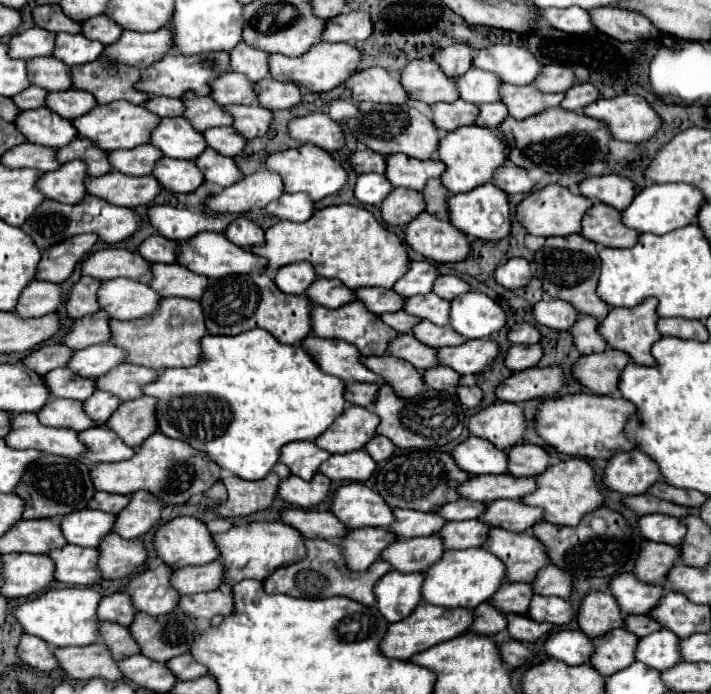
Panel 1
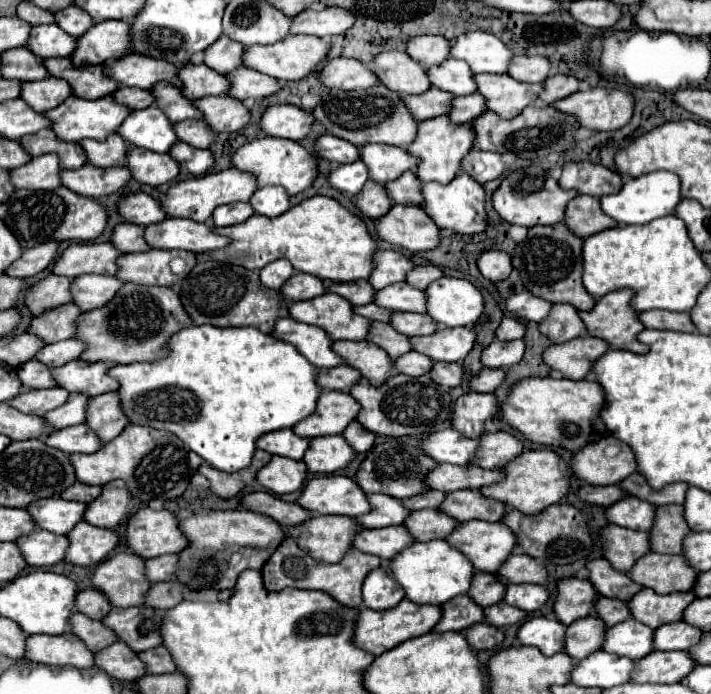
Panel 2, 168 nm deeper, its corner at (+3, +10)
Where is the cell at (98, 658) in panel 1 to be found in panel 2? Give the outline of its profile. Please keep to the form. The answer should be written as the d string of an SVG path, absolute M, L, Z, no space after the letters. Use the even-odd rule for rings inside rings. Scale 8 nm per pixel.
M63 632L63 636L27 636L25 658L49 666L93 668L93 652L71 632Z

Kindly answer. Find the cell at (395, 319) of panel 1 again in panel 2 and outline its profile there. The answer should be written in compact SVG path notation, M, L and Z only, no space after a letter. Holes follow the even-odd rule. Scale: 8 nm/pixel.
M367 304L367 306L355 306L357 308L357 314L361 314L363 318L367 318L367 320L377 320L377 322L389 322L389 318L391 318L391 310L385 310L385 308L381 308L381 306L377 306L377 304Z

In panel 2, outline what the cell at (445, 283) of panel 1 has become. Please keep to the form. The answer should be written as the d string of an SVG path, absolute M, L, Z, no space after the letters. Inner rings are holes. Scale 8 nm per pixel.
M423 264L423 266L415 266L411 270L411 274L407 274L407 284L419 288L419 290L425 290L433 280L437 280L439 276L443 276L443 272L433 266L433 264Z

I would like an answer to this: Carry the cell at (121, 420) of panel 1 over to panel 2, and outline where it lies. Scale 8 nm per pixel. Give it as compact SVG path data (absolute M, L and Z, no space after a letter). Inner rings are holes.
M107 392L89 398L85 424L99 436L99 440L109 442L129 424L129 420L121 410L119 396L115 392Z

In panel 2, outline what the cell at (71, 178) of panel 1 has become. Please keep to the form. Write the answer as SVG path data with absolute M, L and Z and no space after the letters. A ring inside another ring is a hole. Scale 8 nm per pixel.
M43 154L27 164L11 170L11 184L25 190L51 190L61 186L59 182L59 158L55 154Z

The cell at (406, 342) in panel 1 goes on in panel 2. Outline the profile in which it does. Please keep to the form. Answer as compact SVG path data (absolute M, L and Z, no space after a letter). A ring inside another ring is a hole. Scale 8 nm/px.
M373 322L367 334L369 342L375 342L379 348L383 348L391 358L397 358L405 352L411 350L409 346L409 338L399 334L393 326L383 324L383 322Z

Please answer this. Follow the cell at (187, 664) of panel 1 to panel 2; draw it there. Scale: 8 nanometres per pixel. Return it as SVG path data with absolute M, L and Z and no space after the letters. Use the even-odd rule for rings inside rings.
M151 648L147 652L139 652L137 654L145 666L147 666L147 674L167 674L175 670L175 664L171 660L171 654L165 648Z

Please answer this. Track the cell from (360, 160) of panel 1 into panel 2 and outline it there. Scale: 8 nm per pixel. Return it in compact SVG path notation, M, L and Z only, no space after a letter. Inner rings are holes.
M323 134L315 140L313 144L315 152L319 158L327 160L327 162L337 162L337 164L347 164L347 162L355 162L359 160L359 148L349 144L347 140L335 138L331 134Z

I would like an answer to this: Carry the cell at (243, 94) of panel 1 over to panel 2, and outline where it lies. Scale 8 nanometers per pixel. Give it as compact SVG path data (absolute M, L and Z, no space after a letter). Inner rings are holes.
M183 64L179 68L179 80L183 82L181 92L183 96L187 96L187 100L197 100L203 96L221 96L229 90L229 80L205 64Z

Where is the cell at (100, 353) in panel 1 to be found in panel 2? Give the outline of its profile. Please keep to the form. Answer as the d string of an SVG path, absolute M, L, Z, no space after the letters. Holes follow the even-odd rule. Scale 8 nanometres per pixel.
M71 338L71 340L61 340L55 344L45 344L43 352L39 352L39 356L35 356L35 360L47 364L49 368L53 366L63 366L69 360L79 358L79 354L85 350L85 344Z

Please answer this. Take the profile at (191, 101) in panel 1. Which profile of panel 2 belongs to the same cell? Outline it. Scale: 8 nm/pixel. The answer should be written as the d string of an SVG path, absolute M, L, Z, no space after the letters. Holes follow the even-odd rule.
M159 82L155 88L149 88L155 96L155 106L163 108L167 112L167 118L171 122L181 122L181 120L199 120L203 114L193 106L191 100L183 98L179 88L171 86L169 82Z

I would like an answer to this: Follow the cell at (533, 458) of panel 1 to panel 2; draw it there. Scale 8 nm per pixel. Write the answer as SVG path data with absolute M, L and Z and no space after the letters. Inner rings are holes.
M485 432L479 438L479 456L475 456L471 464L479 468L495 470L505 466L509 460L513 460L521 452L523 452L523 444L515 436L507 432L493 432L493 434Z

